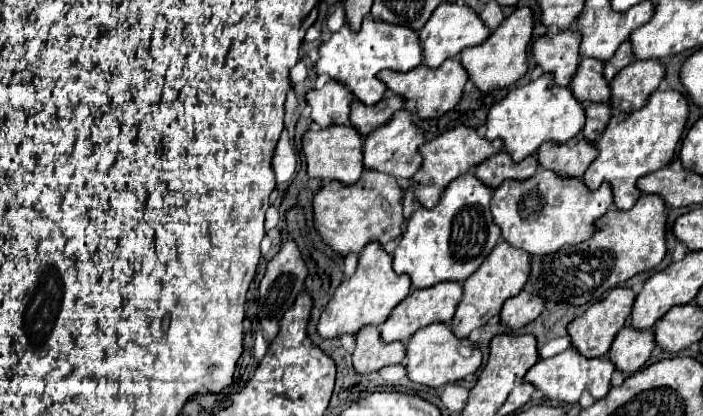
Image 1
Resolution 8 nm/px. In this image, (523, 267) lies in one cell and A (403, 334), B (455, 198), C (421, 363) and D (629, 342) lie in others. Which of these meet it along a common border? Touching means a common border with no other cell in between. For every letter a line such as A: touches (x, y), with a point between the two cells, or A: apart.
A: touches (457, 303)
B: touches (482, 262)
C: touches (454, 334)
D: apart

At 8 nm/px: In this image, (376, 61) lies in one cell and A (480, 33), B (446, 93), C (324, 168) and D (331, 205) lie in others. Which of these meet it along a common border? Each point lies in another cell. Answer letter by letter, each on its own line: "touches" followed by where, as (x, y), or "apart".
A: touches (421, 47)
B: touches (394, 71)
C: apart
D: apart

